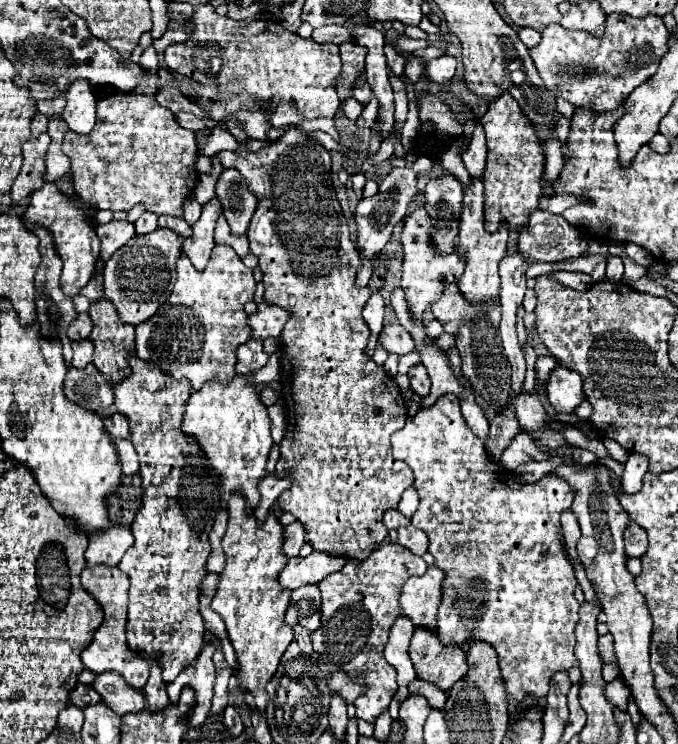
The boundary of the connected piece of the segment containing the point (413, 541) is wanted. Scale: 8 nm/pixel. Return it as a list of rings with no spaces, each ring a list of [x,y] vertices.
[[[410,524],[410,526],[404,526],[398,530],[398,544],[402,544],[404,548],[412,550],[418,556],[422,556],[428,550],[428,536]]]

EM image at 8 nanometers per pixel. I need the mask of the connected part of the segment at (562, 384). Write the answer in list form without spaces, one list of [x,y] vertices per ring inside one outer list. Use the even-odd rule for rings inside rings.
[[[558,364],[550,374],[548,386],[548,400],[558,414],[574,414],[576,408],[586,400],[582,388],[582,376],[570,368]]]

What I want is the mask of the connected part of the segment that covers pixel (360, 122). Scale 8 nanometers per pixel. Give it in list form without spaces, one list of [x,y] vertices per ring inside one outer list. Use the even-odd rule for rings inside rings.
[[[372,96],[370,102],[364,107],[360,118],[356,121],[356,125],[359,128],[371,128],[376,120],[377,112],[379,109],[379,103],[376,97]]]

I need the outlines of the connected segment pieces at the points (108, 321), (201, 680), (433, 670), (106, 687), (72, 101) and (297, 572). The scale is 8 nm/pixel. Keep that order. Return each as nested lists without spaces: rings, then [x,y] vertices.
[[[104,298],[92,302],[88,314],[94,324],[90,340],[96,346],[92,362],[112,384],[116,384],[130,374],[126,352],[134,350],[134,326],[124,324],[114,304]]]
[[[206,642],[196,658],[196,664],[182,668],[182,672],[176,676],[176,680],[168,684],[170,702],[174,702],[180,696],[180,690],[184,686],[190,686],[196,692],[196,706],[190,714],[190,726],[194,726],[194,728],[198,728],[198,724],[206,722],[210,702],[212,702],[212,686],[214,686],[212,654],[214,654],[214,642]]]
[[[416,628],[410,642],[410,658],[420,680],[428,680],[442,690],[454,686],[466,674],[466,650],[458,644],[442,644],[436,630]]]
[[[116,672],[98,674],[92,688],[102,696],[102,700],[106,704],[110,704],[110,708],[114,708],[114,712],[118,712],[122,716],[126,712],[138,712],[138,710],[142,710],[146,706],[146,698],[144,698],[142,690],[132,688]]]
[[[74,80],[68,88],[68,104],[62,112],[62,118],[70,130],[78,134],[88,134],[96,122],[96,96],[88,80]]]
[[[312,552],[306,558],[296,556],[290,558],[284,570],[280,572],[280,584],[282,588],[294,590],[300,588],[302,584],[318,584],[326,576],[338,572],[344,568],[348,560],[344,556],[330,556],[326,552]]]

